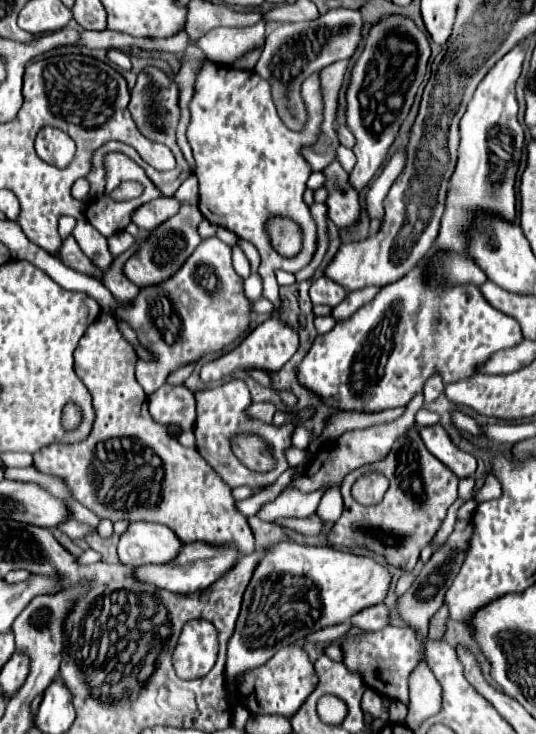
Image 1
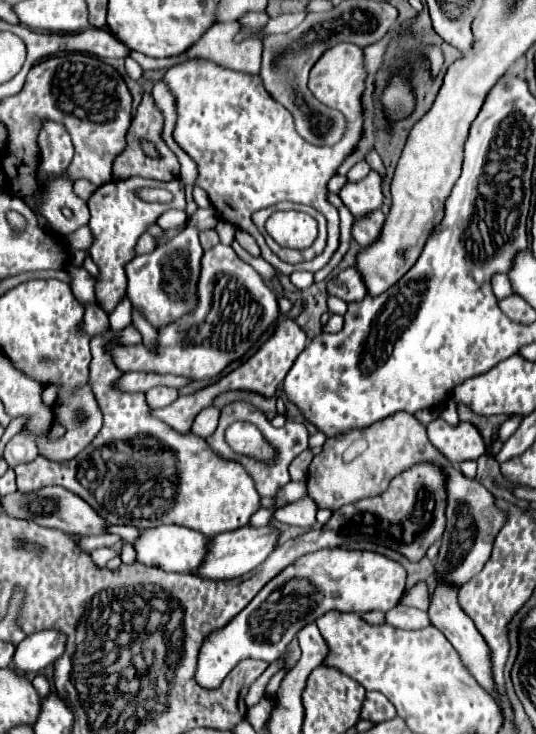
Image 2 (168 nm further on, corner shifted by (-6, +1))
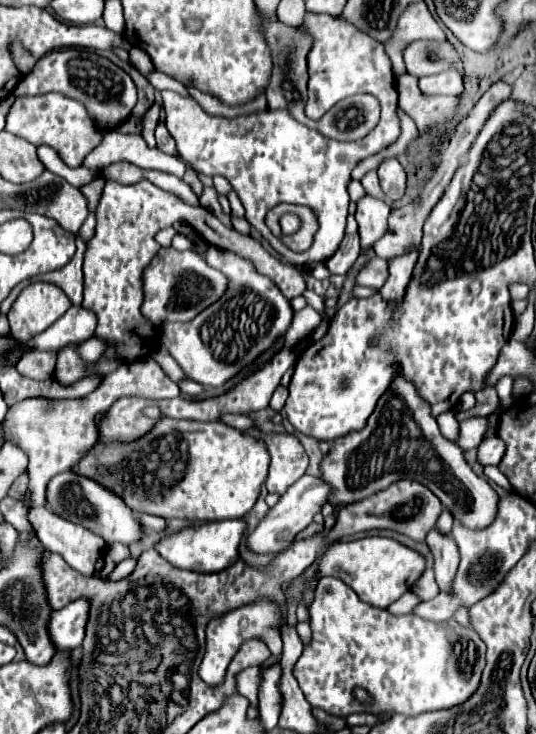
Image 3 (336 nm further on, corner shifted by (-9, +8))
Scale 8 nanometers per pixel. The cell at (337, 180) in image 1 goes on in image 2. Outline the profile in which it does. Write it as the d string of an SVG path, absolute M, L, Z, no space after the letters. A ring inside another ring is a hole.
M375 210L375 212L369 212L365 216L355 216L353 218L353 238L365 248L369 246L377 236L379 236L379 228L383 226L383 220L385 220L385 214L381 210Z

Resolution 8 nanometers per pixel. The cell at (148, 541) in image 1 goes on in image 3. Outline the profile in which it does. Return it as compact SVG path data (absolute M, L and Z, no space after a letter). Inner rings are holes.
M242 519L210 521L194 529L184 529L184 531L166 535L156 549L160 551L162 557L166 557L166 561L170 561L176 567L190 569L196 573L218 573L234 565L234 561L240 557L238 543L240 543L240 535L244 529L246 529L246 523Z

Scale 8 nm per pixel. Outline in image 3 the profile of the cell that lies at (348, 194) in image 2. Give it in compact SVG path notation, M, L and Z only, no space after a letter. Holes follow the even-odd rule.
M366 195L364 199L358 201L356 221L358 221L360 249L362 251L372 249L372 245L382 237L382 233L386 233L388 215L390 215L390 207L380 199Z

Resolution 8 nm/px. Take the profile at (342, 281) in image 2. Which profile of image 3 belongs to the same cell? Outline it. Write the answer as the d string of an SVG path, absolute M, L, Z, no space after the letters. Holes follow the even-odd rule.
M374 257L360 273L358 273L358 285L380 289L388 279L388 263L380 257Z

